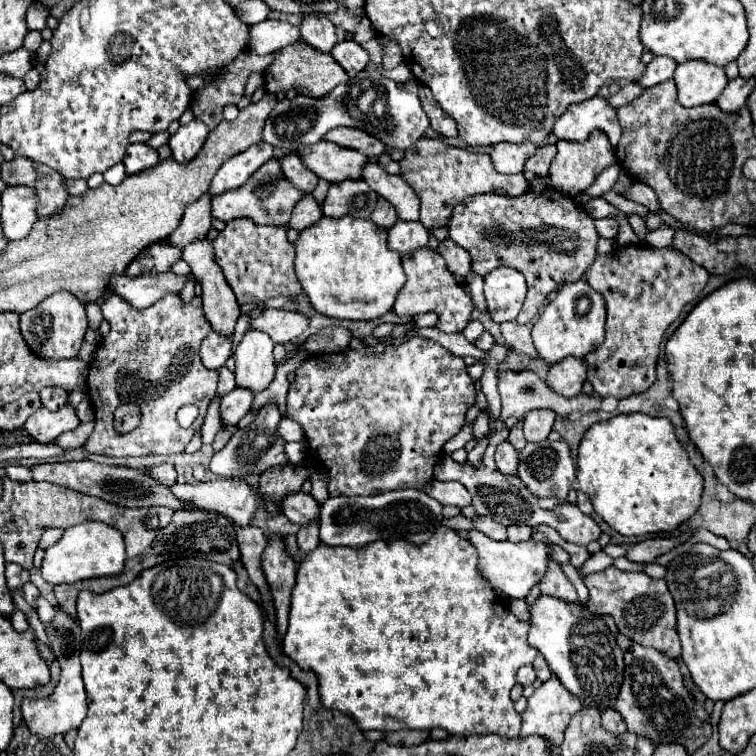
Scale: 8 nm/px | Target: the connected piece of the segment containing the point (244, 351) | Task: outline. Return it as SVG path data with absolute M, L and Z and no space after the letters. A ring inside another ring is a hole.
M249 329L241 343L235 349L235 381L237 387L247 387L253 393L263 391L273 375L275 375L275 361L273 361L273 341L263 331Z

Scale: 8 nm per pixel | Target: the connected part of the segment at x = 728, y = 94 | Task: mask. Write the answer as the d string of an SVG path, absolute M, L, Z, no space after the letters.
M743 77L731 79L725 91L719 95L717 105L727 113L739 111L747 103L747 97L753 91L753 87L755 87L755 79L743 79Z

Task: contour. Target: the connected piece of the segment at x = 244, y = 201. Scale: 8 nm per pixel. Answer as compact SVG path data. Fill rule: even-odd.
M273 157L269 163L265 163L265 167L259 167L245 185L225 191L221 195L213 197L211 203L211 213L213 217L221 219L221 221L233 221L233 219L253 219L259 225L277 225L277 227L285 227L289 223L289 217L293 213L293 207L297 205L297 201L303 197L301 191L297 191L295 187L289 187L289 183L285 183L283 175L279 177L281 167L277 163L277 159Z

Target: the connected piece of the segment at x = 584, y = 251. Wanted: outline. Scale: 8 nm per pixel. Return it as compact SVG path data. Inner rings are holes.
M547 187L541 193L527 191L521 197L501 197L495 193L483 193L465 199L453 209L453 215L449 219L449 239L453 239L471 255L471 271L481 277L485 277L497 267L513 267L525 275L529 291L525 305L517 317L517 323L529 323L537 315L549 293L553 293L565 281L579 281L583 277L583 273L595 259L599 235L595 231L593 219L573 197L563 195L553 187Z

